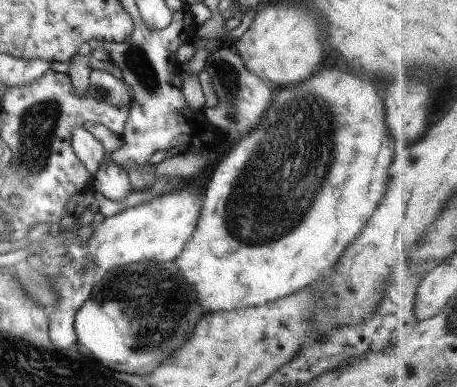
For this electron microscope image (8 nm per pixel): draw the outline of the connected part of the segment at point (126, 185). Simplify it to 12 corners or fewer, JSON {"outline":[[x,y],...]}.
{"outline":[[107,153],[92,186],[112,201],[132,191],[127,171]]}

